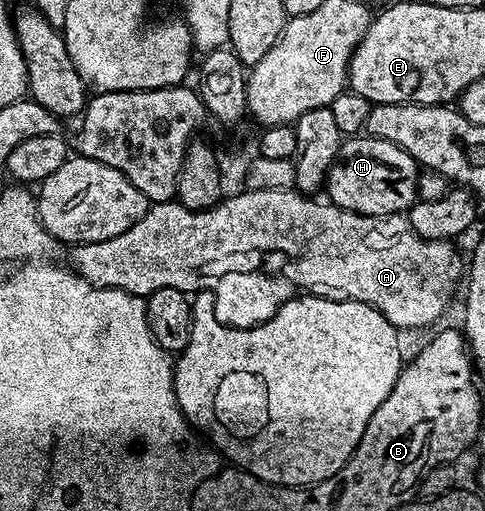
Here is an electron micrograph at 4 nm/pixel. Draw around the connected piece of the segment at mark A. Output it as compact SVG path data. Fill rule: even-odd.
M265 189L264 191L240 190L240 195L228 194L215 207L210 207L204 211L190 211L185 209L178 201L169 203L152 203L148 206L147 212L125 233L117 233L117 237L109 237L105 241L89 241L88 243L76 243L70 248L71 260L69 266L76 271L85 281L89 281L93 287L104 287L105 289L117 289L127 291L131 295L148 296L157 289L181 289L188 293L198 293L209 291L210 285L215 284L215 279L219 275L228 271L248 272L251 267L259 267L259 263L267 263L271 267L271 275L279 271L283 275L285 285L295 286L295 289L322 289L327 293L334 293L336 296L353 301L361 301L365 305L373 305L387 320L400 329L406 327L427 327L430 323L435 323L447 311L447 302L451 299L451 294L455 291L455 286L460 286L465 275L465 259L455 252L454 242L442 239L441 241L429 241L422 239L417 232L411 228L409 221L402 214L398 215L358 215L352 211L346 211L340 207L334 207L329 201L318 203L318 198L308 197L296 190L278 191L277 189Z

